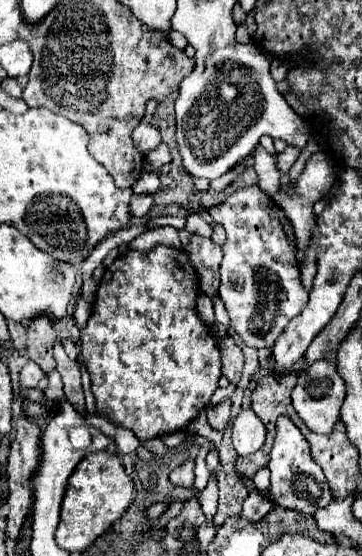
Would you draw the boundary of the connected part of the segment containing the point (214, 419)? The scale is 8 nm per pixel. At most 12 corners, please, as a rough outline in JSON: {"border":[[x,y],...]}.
{"border":[[222,401],[208,411],[208,423],[224,431],[230,419],[230,401]]}

